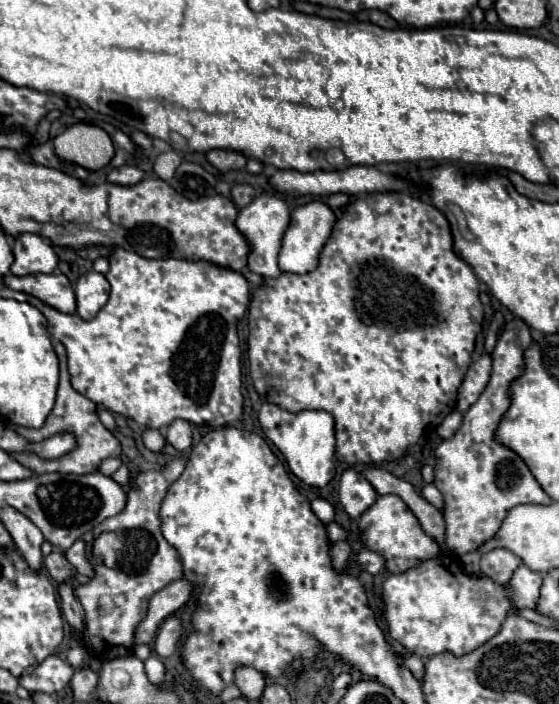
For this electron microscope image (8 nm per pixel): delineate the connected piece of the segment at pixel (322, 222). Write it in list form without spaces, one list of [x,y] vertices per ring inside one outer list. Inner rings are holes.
[[[311,202],[305,206],[299,206],[291,214],[291,224],[283,236],[283,246],[279,250],[279,268],[283,272],[293,272],[293,274],[307,274],[319,266],[319,252],[325,246],[327,238],[331,236],[335,224],[335,214],[331,208],[323,202]]]

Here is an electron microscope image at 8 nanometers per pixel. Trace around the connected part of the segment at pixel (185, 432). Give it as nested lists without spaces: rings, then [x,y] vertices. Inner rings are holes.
[[[181,418],[173,420],[167,428],[167,442],[179,452],[187,450],[191,446],[191,424]]]

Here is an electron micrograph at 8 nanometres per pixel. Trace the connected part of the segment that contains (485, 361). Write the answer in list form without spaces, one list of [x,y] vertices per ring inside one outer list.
[[[483,352],[483,356],[473,362],[467,370],[465,382],[461,384],[459,390],[459,400],[457,400],[457,410],[463,414],[469,410],[469,406],[473,406],[479,398],[479,394],[485,390],[487,382],[491,376],[491,356],[487,352]]]

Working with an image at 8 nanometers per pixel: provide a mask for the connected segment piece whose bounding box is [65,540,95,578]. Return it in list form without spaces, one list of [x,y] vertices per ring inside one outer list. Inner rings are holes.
[[[77,540],[77,542],[75,542],[75,544],[65,552],[65,556],[67,556],[67,560],[77,568],[79,574],[93,578],[95,572],[93,572],[93,566],[91,566],[91,562],[89,562],[85,550],[87,550],[85,542],[83,542],[83,540]]]

